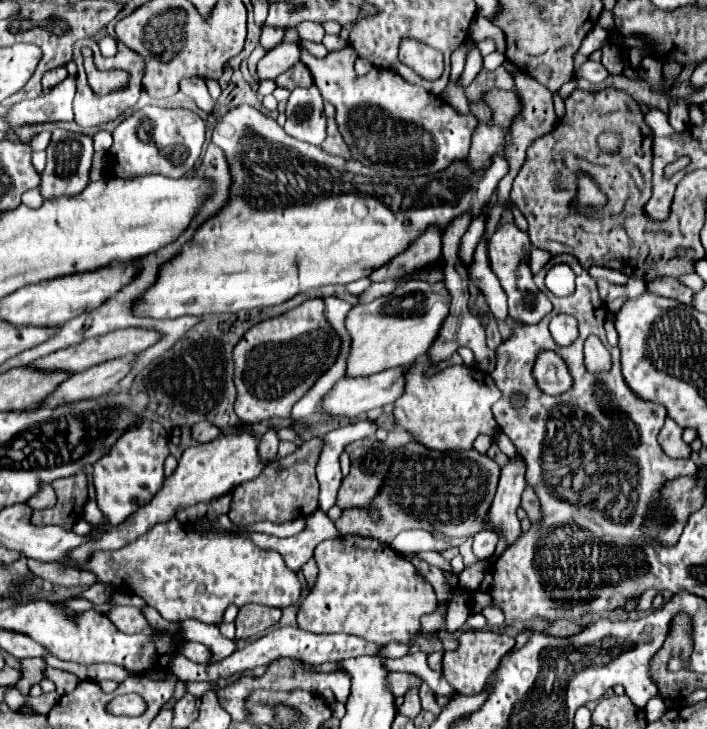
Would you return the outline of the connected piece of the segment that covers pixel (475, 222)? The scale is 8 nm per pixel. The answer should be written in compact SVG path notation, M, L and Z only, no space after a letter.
M483 214L474 217L466 233L460 241L458 256L466 265L472 262L474 250L484 233L485 216Z

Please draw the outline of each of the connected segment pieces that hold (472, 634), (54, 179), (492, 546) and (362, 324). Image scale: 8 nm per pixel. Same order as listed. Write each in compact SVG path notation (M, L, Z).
M464 631L458 637L458 649L446 651L442 661L442 675L446 681L462 695L474 695L482 691L488 677L494 673L494 669L500 663L500 657L506 655L508 649L514 647L514 637L508 633L496 633L496 631Z
M54 129L52 141L46 149L48 163L42 171L42 183L40 183L40 195L42 199L52 199L56 195L78 195L84 191L86 183L90 181L90 163L92 163L92 139L82 133L66 131L66 129Z
M482 531L474 537L474 553L478 553L480 561L492 557L494 551L496 551L496 545L498 545L496 535L490 533L490 531Z
M408 281L388 297L380 297L368 305L352 307L344 323L352 339L350 355L346 359L346 377L374 375L392 367L408 365L426 355L430 343L438 335L442 321L448 315L448 307L450 295L444 283L428 285L424 281Z

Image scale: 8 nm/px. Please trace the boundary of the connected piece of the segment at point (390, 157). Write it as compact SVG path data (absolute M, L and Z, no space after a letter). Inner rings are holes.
M349 45L342 51L328 53L328 57L324 59L316 59L302 49L302 63L306 63L312 71L314 85L320 89L322 97L336 107L336 123L340 127L344 143L348 145L356 161L392 177L420 177L444 171L444 167L450 167L454 161L466 157L470 149L470 139L478 125L474 115L460 113L458 109L444 103L438 95L432 95L424 87L406 83L398 73L372 67L366 75L360 77L354 73L357 57L357 53Z

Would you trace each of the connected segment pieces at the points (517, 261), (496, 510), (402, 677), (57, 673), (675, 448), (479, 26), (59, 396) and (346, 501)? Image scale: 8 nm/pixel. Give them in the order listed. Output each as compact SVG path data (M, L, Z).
M514 223L500 225L496 233L488 241L488 257L490 257L490 267L498 275L506 295L508 295L508 309L510 317L514 321L524 321L524 323L536 323L544 315L552 311L552 303L548 297L534 285L532 281L532 271L530 271L530 239L528 233L518 229Z
M518 457L516 461L510 461L508 465L502 467L496 495L492 499L488 515L484 519L486 523L500 529L508 547L512 543L516 543L516 539L522 533L520 521L516 517L516 509L520 507L520 497L522 497L524 487L526 487L524 461L522 461L522 457Z
M400 671L400 673L392 673L390 675L390 689L396 697L404 697L408 689L412 687L420 687L422 685L422 677L416 675L416 673L406 673L406 671Z
M48 667L48 669L46 669L46 677L56 683L58 695L64 695L64 693L72 691L72 689L76 687L76 683L80 681L76 675L66 673L66 671L60 671L60 669L54 669L54 667Z
M666 417L666 423L660 429L658 439L660 439L660 447L670 457L690 457L690 447L688 447L688 443L682 441L682 427L672 423L672 419Z
M476 15L472 25L470 25L470 35L474 35L474 41L484 41L484 39L492 39L496 43L496 51L504 53L506 51L506 41L504 41L504 33L492 25L484 15Z
M114 359L80 373L72 373L66 381L62 381L40 407L60 407L60 403L76 403L84 399L96 399L116 387L116 383L130 371L128 359Z
M344 477L340 491L338 491L338 507L348 509L348 507L366 507L376 491L382 487L382 481L374 477Z

